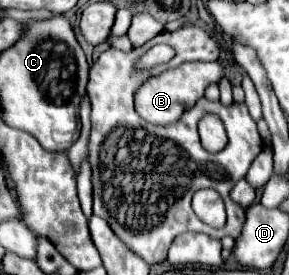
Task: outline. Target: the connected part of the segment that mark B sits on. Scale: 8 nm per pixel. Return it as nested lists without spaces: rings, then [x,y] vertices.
[[[219,61],[213,63],[183,63],[175,69],[167,69],[157,77],[149,77],[135,91],[135,111],[153,125],[169,125],[179,121],[183,111],[187,111],[199,97],[203,97],[205,87],[209,83],[217,83],[223,77],[223,69]]]

